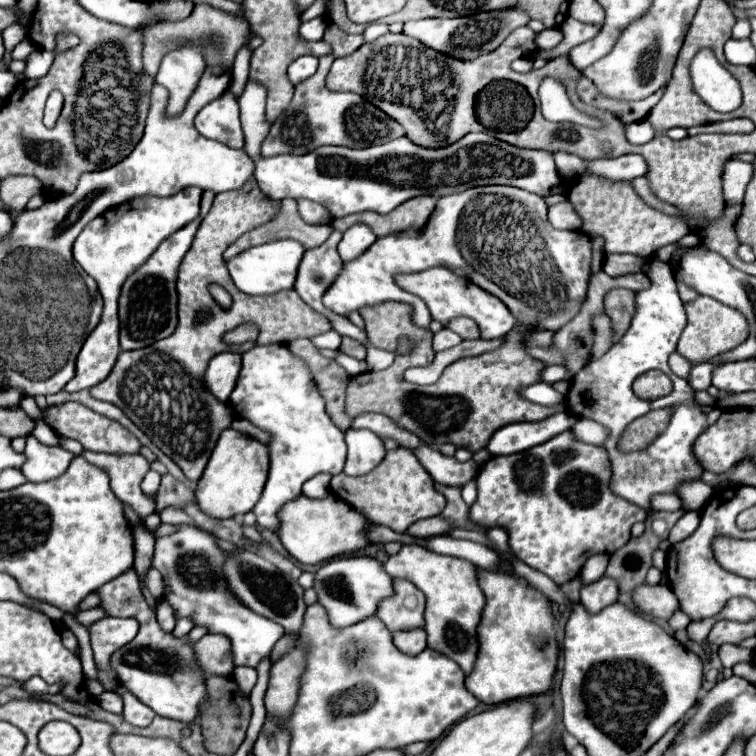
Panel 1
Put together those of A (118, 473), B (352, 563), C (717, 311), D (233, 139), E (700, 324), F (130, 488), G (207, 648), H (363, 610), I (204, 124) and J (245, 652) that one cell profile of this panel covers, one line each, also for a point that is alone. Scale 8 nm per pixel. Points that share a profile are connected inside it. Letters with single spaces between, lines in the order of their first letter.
A F
B H
C E
D I
G
J

